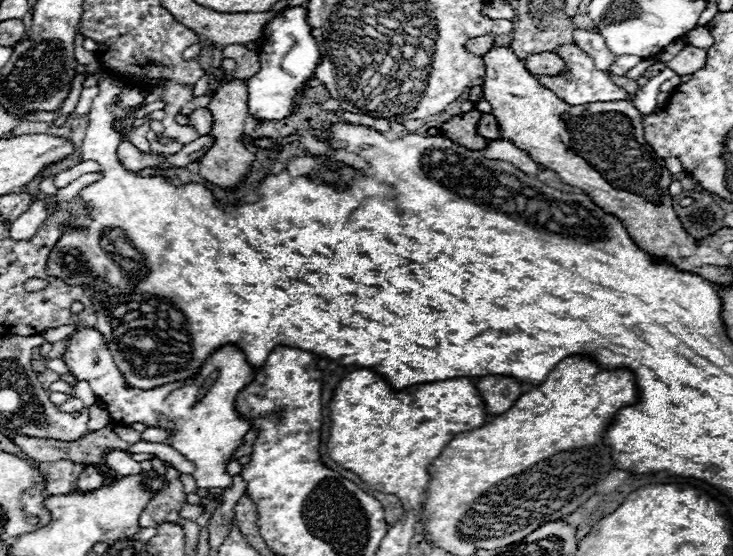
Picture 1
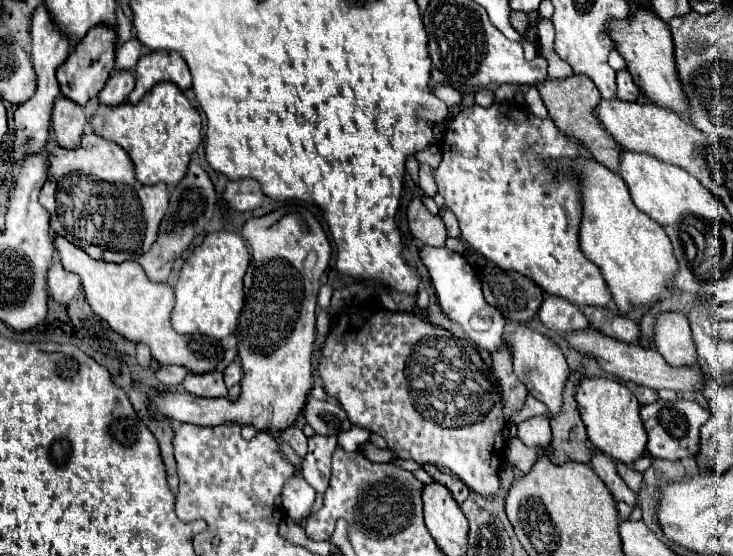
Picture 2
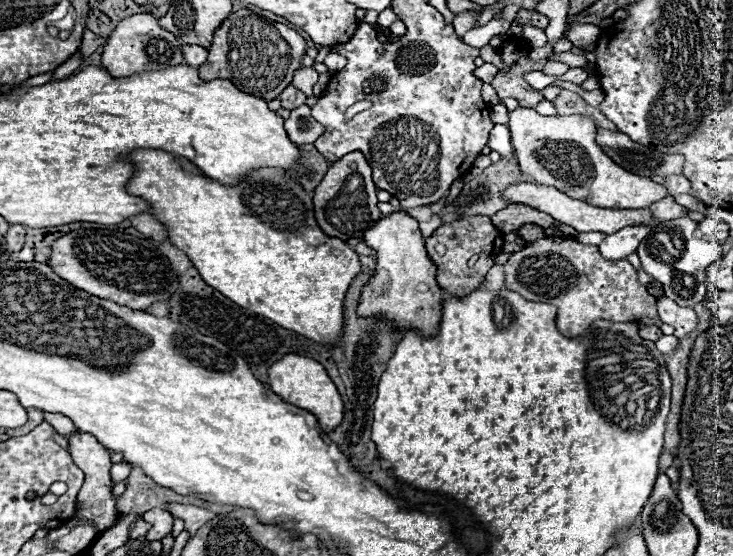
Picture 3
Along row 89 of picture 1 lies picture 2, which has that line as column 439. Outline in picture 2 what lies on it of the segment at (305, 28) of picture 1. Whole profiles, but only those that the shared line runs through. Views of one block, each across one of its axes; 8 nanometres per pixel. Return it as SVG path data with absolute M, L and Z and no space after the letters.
M424 246L420 250L420 258L424 262L424 266L428 268L430 272L430 280L432 280L432 286L436 290L436 298L438 298L438 304L442 306L444 314L458 322L466 334L470 336L470 340L492 352L498 344L502 344L502 336L504 336L504 316L494 308L490 306L484 296L482 296L482 284L476 280L476 274L472 270L472 266L466 262L466 258L458 252L452 252L448 248L432 248L432 246Z

